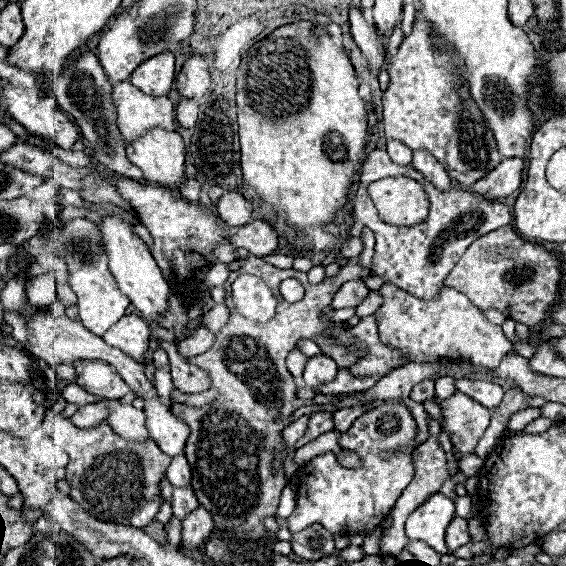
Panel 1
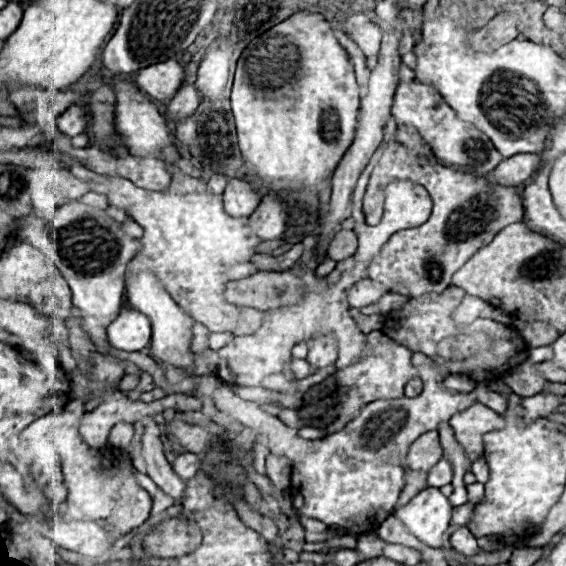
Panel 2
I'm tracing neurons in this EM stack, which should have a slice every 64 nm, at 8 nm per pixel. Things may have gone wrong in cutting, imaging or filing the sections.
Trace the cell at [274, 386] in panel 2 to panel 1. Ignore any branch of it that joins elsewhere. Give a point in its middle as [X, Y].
[306, 394]

